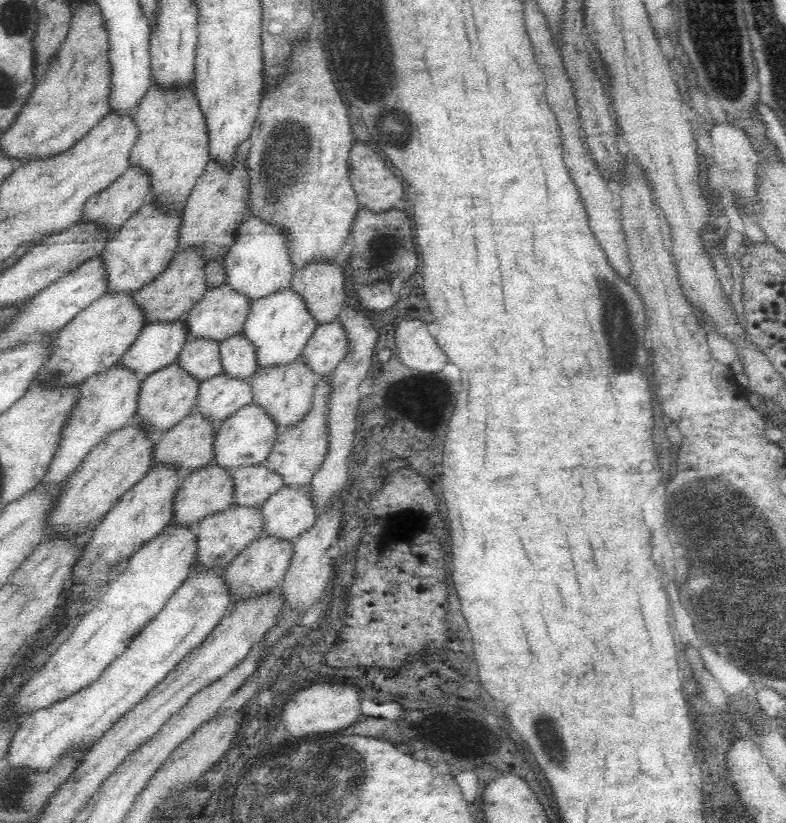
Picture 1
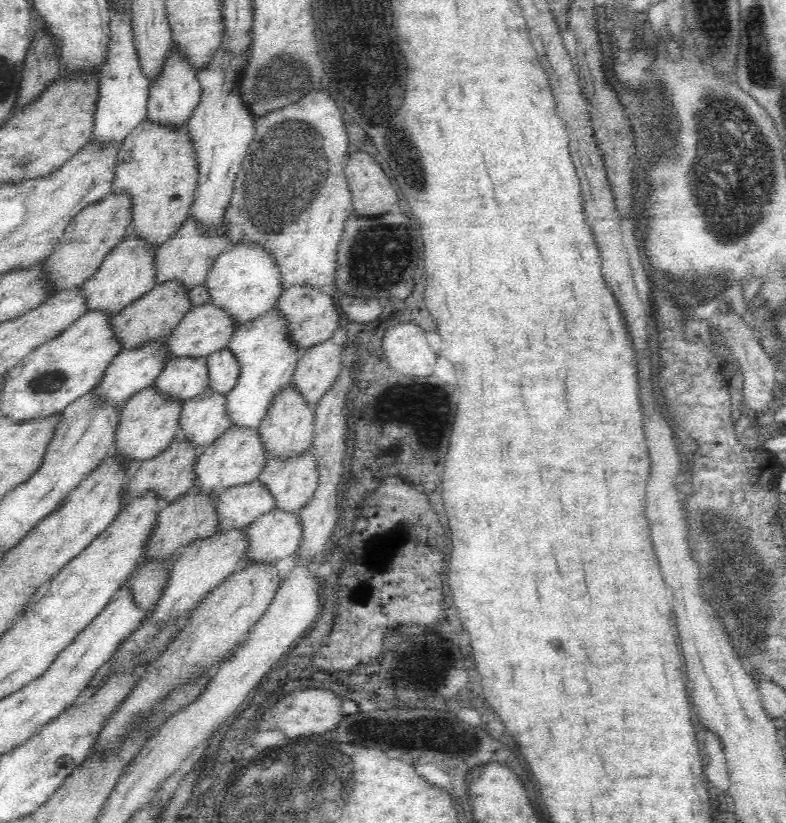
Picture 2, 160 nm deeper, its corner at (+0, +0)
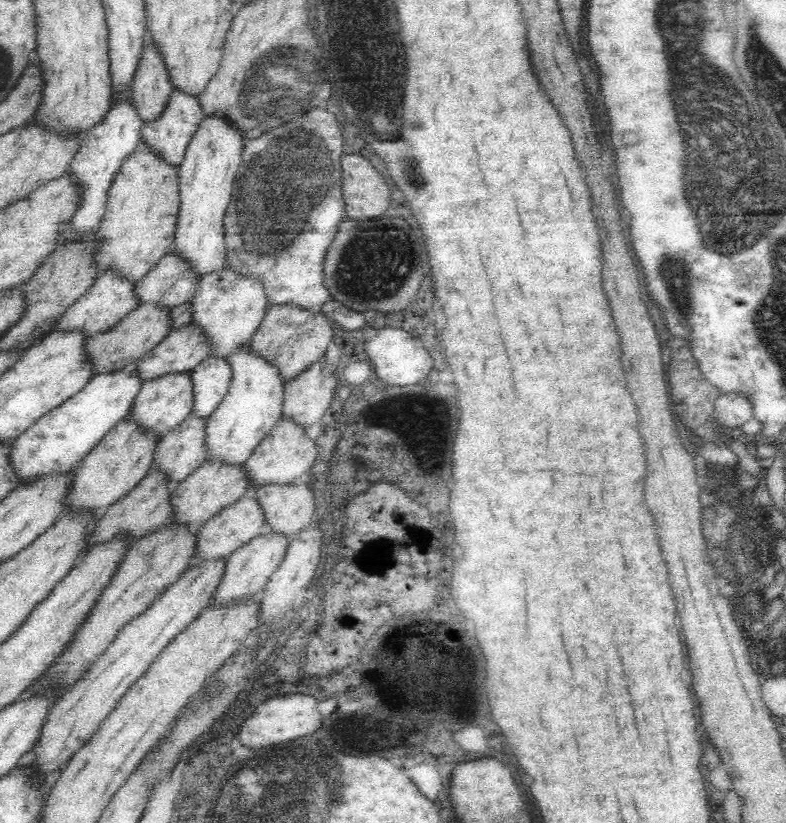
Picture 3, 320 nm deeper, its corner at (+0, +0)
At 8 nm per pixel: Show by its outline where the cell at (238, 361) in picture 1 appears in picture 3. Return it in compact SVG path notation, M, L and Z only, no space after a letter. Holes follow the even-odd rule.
M206 358L195 366L190 371L192 410L189 414L208 420L226 396L231 380L231 366L224 360Z

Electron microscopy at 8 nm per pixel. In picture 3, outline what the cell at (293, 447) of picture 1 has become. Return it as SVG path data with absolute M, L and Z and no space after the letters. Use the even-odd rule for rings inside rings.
M306 479L291 485L260 485L253 495L264 513L266 530L282 533L288 542L313 522L315 502Z

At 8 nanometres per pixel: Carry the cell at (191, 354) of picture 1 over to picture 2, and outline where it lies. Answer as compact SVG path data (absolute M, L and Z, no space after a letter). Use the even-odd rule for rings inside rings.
M206 357L168 360L152 387L156 389L156 393L172 401L180 401L183 405L206 390L208 386L206 364Z

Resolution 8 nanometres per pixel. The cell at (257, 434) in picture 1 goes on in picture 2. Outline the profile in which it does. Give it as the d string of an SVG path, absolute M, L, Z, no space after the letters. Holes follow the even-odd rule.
M231 426L224 436L199 452L196 464L192 468L195 484L192 491L214 499L228 487L247 485L258 479L267 461L264 457L264 447L260 445L260 438L256 430Z

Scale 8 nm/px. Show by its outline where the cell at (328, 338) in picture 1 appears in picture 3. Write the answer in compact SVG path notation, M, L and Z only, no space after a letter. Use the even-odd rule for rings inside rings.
M323 357L299 377L287 382L283 392L280 418L294 421L306 432L320 422L337 388L334 373L322 370L324 362Z

